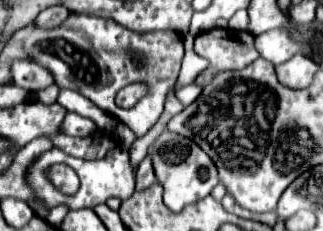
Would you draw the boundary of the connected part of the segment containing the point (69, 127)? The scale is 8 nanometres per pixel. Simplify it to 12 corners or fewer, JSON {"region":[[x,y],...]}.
{"region":[[67,111],[62,130],[72,136],[90,136],[96,124]]}

